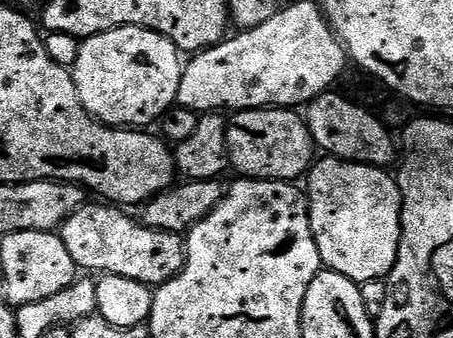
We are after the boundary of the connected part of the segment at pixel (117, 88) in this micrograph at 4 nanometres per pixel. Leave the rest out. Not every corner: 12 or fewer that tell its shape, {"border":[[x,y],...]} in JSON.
{"border":[[148,28],[82,41],[79,101],[143,130],[177,101],[179,47]]}

